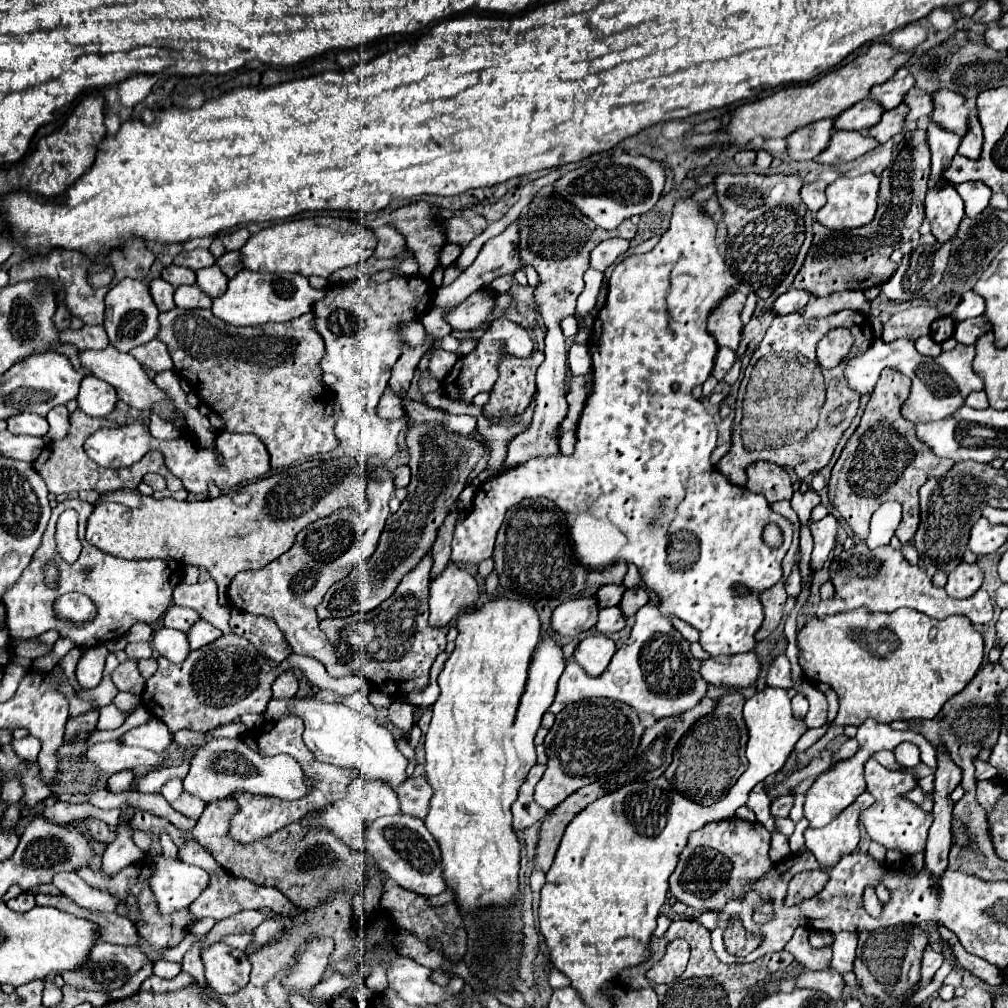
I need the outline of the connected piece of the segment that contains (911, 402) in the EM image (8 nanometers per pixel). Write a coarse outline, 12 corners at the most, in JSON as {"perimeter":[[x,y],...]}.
{"perimeter":[[905,338],[875,340],[849,360],[855,392],[871,394],[883,368],[913,382],[903,418],[941,420],[983,388],[975,346],[927,358]]}

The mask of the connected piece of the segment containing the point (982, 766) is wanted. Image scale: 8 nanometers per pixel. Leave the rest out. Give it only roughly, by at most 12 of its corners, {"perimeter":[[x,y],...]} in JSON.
{"perimeter":[[975,760],[975,779],[989,780],[997,770],[989,762]]}

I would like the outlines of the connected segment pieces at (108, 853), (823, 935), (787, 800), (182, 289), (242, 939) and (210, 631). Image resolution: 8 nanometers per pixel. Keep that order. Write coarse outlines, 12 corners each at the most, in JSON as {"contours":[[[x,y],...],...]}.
{"contours":[[[123,826],[107,846],[101,872],[113,876],[143,858]],[[811,930],[809,942],[813,948],[829,946],[829,932]],[[791,794],[771,802],[773,816],[787,818],[793,808]],[[179,286],[175,306],[183,310],[211,308],[199,286]],[[253,933],[224,936],[221,941],[244,951]],[[205,620],[187,634],[191,650],[215,642],[221,632]]]}

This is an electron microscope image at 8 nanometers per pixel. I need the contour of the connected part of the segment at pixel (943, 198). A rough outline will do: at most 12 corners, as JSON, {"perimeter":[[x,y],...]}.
{"perimeter":[[951,182],[931,188],[925,212],[939,244],[949,242],[965,216]]}

